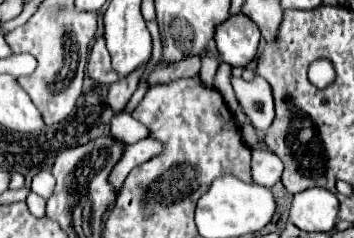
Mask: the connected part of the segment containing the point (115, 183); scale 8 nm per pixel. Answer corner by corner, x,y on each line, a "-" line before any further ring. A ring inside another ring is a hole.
144,138
144,140
136,142
136,144
126,146
122,158
118,160
114,170
110,172
110,178
108,178
110,186
120,190
122,184
124,184
124,178
130,174
130,170
136,168
138,164
146,162
152,154
158,154
160,150
162,150
162,144
158,140
154,140
154,138

